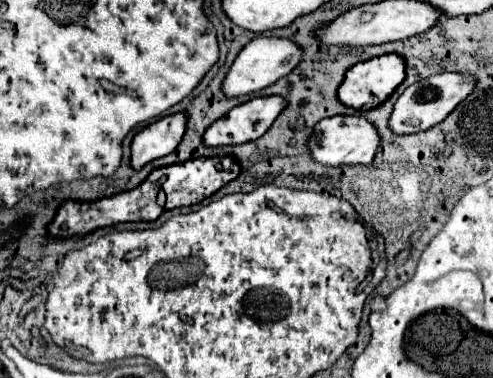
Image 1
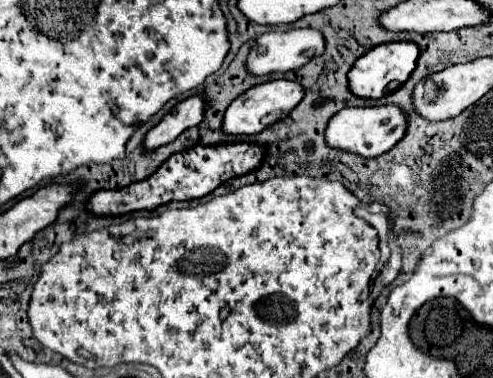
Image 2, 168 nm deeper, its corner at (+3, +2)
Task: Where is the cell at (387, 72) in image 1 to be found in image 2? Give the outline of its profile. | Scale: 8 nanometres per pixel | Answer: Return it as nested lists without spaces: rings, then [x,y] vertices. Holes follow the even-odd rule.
[[[397,41],[397,43],[383,43],[373,47],[369,53],[357,59],[353,69],[349,71],[349,87],[357,97],[365,99],[379,99],[397,87],[401,87],[409,75],[413,73],[419,57],[419,47],[413,41]]]

